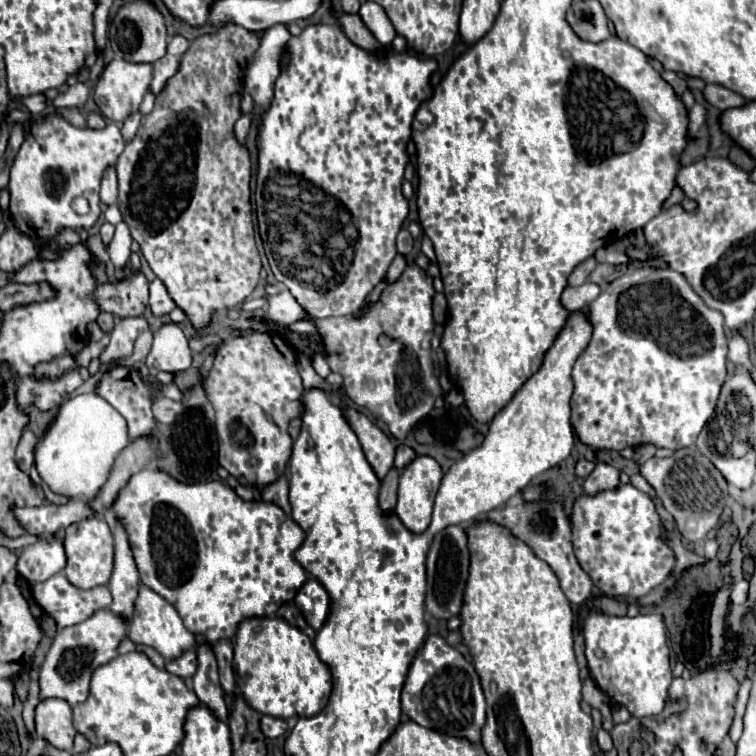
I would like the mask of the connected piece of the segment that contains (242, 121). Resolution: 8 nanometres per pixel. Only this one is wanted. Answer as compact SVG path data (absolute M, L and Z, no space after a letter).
M251 114L247 116L241 116L237 122L235 122L235 138L239 144L245 144L245 136L249 132L249 126L251 126Z

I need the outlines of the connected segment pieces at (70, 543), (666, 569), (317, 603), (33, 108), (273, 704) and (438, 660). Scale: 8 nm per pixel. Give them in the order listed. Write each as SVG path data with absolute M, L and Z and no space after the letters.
M93 516L93 518L71 524L65 530L63 544L65 544L65 554L67 554L65 576L73 586L95 588L109 582L111 572L113 572L113 534L105 518Z
M621 484L595 496L579 498L573 506L571 524L579 564L583 564L583 570L607 596L645 596L673 570L673 550L665 544L663 524L655 502L631 484Z
M311 578L307 580L307 584L303 584L299 594L295 596L295 604L301 608L307 624L313 626L313 630L323 628L331 612L331 600L327 590L317 580Z
M43 94L25 96L25 98L21 98L21 102L25 104L25 108L27 108L33 116L37 116L37 114L41 114L41 112L45 110L45 96L43 96Z
M283 618L243 620L235 644L235 678L247 704L259 714L275 718L315 716L331 694L331 672L317 656L317 650L307 634L287 624Z
M429 636L409 668L401 692L403 712L419 726L479 742L481 728L485 724L485 706L487 704L475 666L467 662L463 654L449 646L441 636Z

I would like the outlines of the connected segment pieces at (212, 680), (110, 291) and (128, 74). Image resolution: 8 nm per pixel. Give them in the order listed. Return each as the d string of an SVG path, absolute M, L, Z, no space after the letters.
M207 644L197 646L197 658L199 658L199 668L193 676L193 690L199 696L199 700L215 714L217 720L227 722L229 710L227 710L223 688L219 684L217 664L211 648L207 648Z
M139 272L129 280L117 284L101 284L93 292L93 300L105 312L115 314L117 318L141 316L145 312L149 298L149 282Z
M111 60L95 86L95 102L105 118L123 122L139 110L149 84L151 64Z

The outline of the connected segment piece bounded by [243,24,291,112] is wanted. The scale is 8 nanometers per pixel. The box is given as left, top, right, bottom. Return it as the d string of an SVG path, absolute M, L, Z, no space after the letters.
M277 24L269 28L261 36L261 44L255 50L255 56L245 70L243 86L245 86L245 92L253 96L257 104L257 112L267 110L267 104L271 102L273 84L281 72L281 54L289 38L291 34L285 24Z

